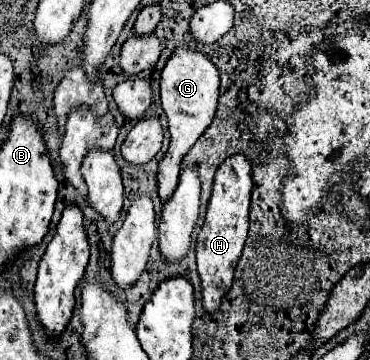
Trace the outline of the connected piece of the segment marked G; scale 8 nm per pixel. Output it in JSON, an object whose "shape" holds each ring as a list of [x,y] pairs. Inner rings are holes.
{"shape":[[[177,46],[173,56],[165,62],[161,70],[161,104],[167,114],[169,132],[171,132],[171,146],[163,162],[159,164],[159,172],[157,172],[159,196],[163,202],[173,194],[173,188],[177,186],[181,158],[189,152],[189,148],[197,142],[197,138],[213,122],[217,100],[219,100],[219,82],[221,78],[219,78],[217,66],[209,60],[209,56],[201,54],[197,48]]]}

